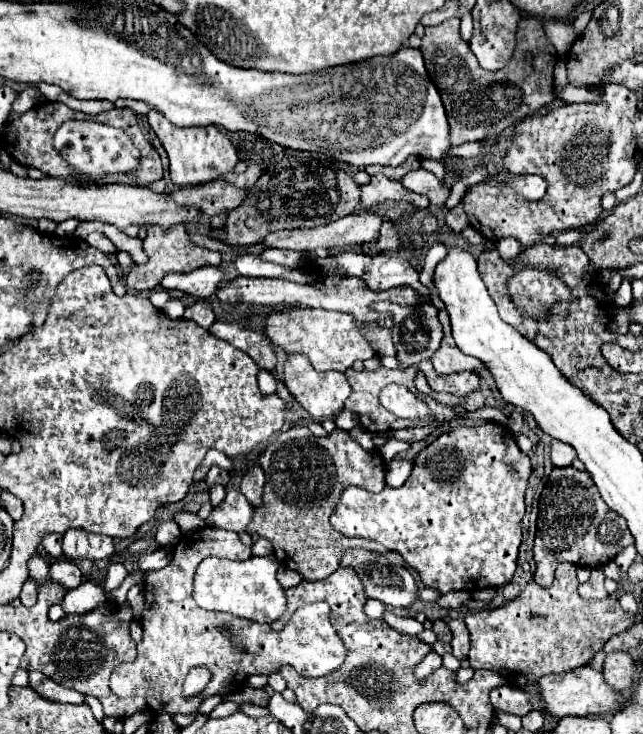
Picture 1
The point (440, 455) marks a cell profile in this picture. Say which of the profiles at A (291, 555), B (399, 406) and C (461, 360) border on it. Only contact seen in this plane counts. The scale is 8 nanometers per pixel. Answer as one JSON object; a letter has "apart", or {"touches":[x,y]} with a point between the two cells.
{"A":{"touches":[357,537]},"B":"apart","C":"apart"}

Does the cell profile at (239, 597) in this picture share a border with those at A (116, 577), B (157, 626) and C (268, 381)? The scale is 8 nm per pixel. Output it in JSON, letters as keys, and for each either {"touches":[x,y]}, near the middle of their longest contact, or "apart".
{"A":"apart","B":{"touches":[221,611]},"C":"apart"}

